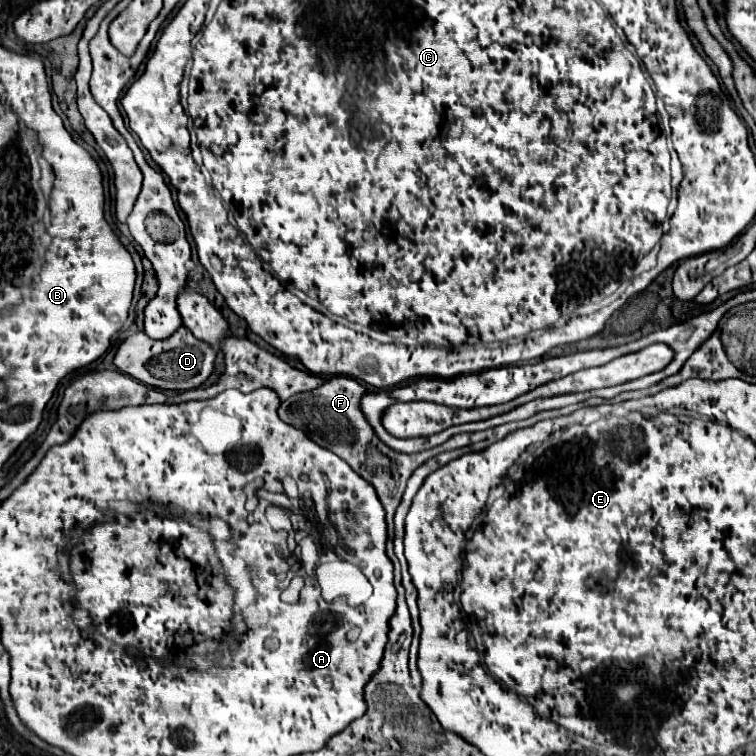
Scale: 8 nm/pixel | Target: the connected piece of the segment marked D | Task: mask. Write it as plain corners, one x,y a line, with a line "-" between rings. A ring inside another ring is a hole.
181,325
171,337
157,341
145,335
145,331
137,331
129,335
117,349
115,365
119,371
135,377
141,383
147,383
159,391
187,391
199,387
215,367
217,349
209,343
191,335
191,331

